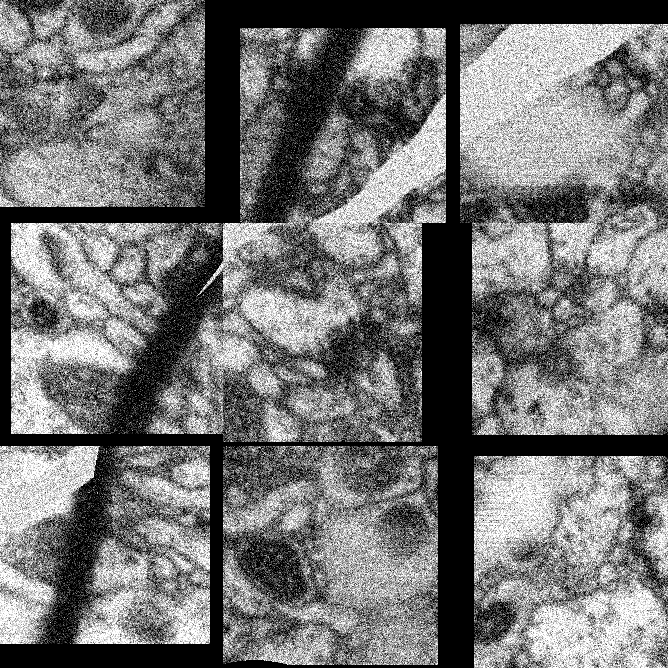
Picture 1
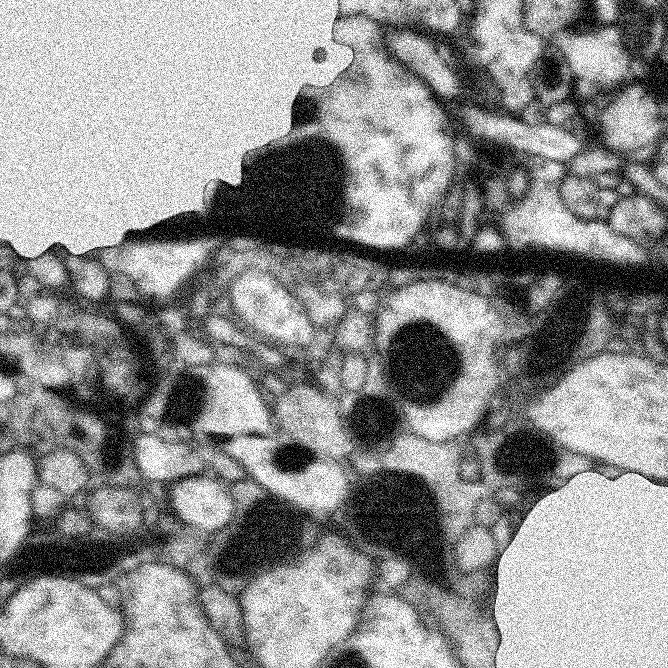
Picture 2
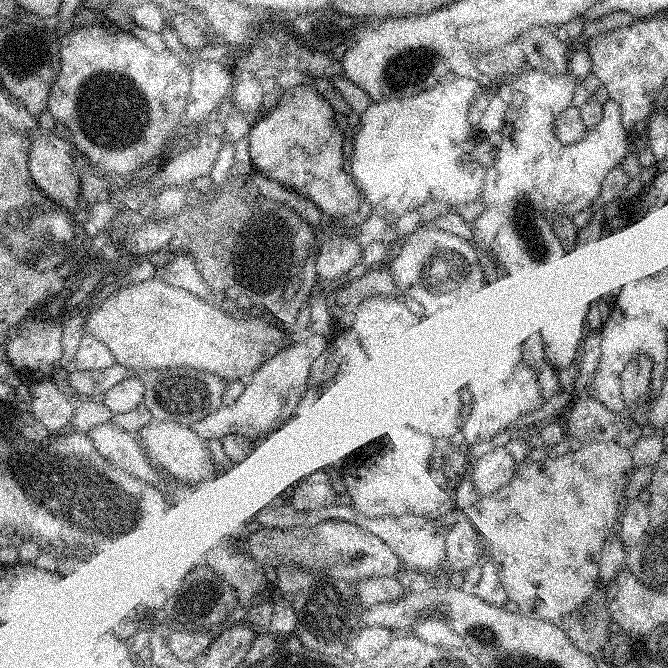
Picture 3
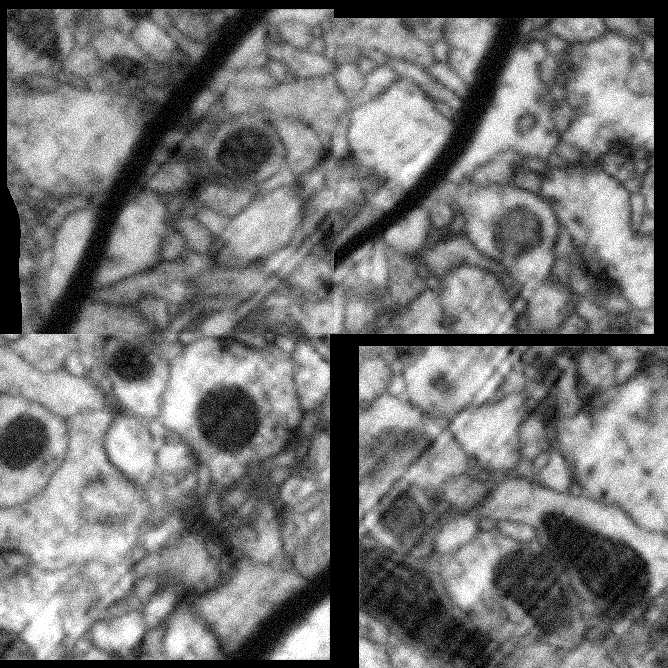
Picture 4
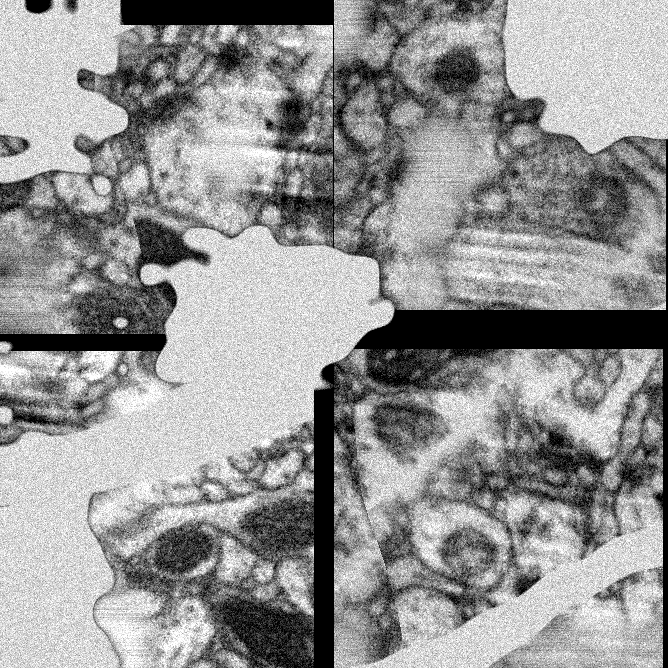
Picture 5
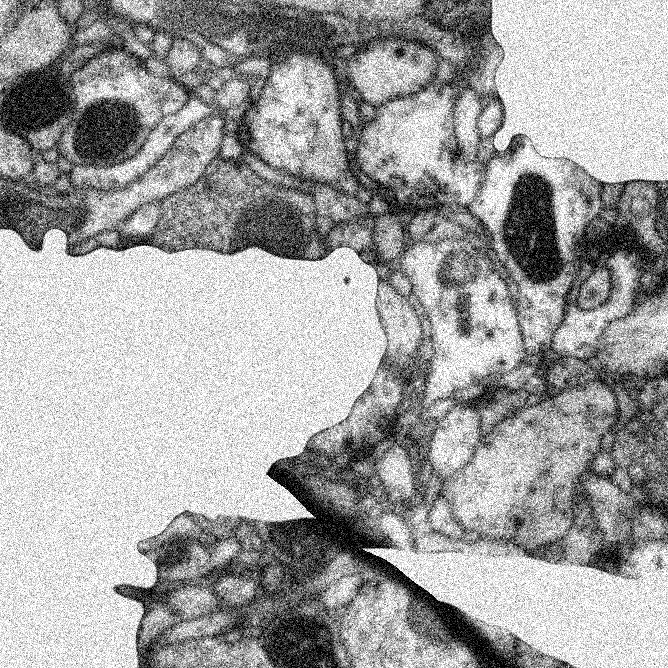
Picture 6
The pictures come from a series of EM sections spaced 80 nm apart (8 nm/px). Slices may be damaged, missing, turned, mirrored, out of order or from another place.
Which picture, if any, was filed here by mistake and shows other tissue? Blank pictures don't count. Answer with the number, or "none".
2

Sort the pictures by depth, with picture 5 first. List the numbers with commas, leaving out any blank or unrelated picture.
5, 4, 3, 6, 1

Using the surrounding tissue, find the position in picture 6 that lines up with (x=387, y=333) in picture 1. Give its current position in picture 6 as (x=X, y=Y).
(x=408, y=418)

